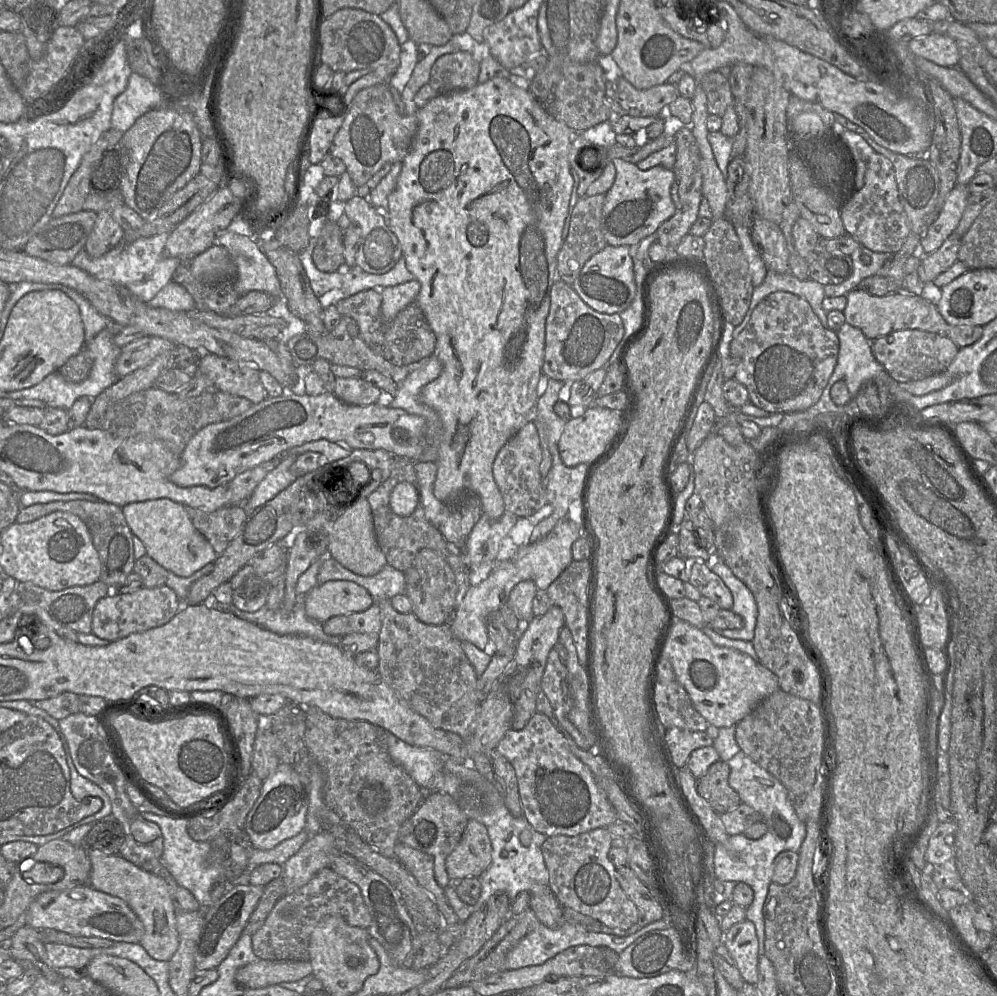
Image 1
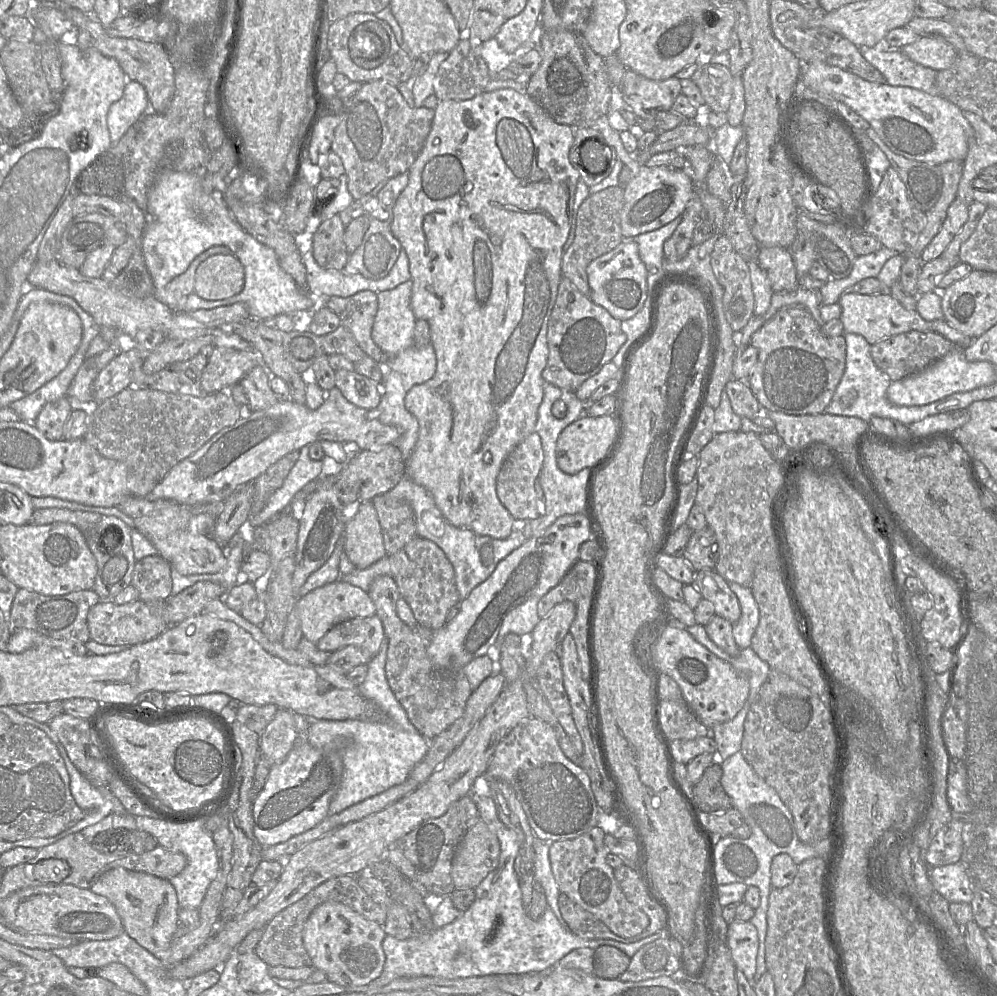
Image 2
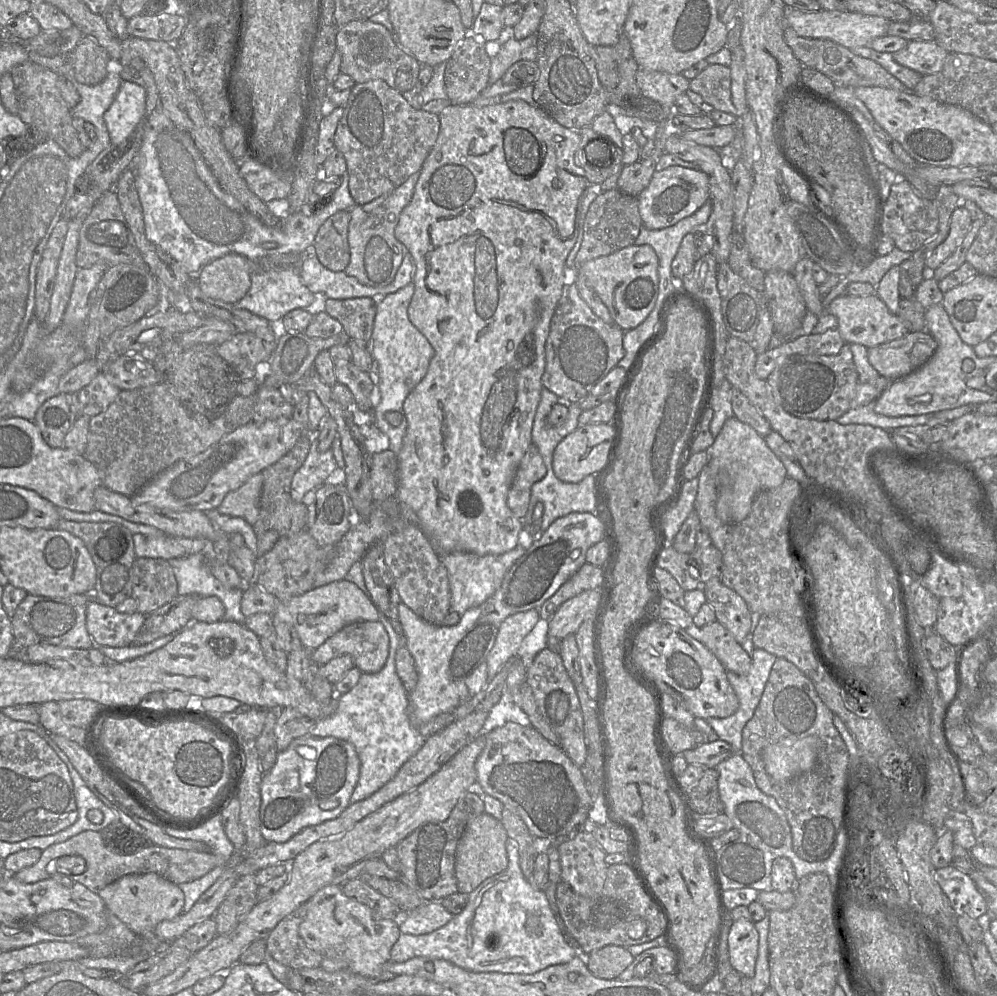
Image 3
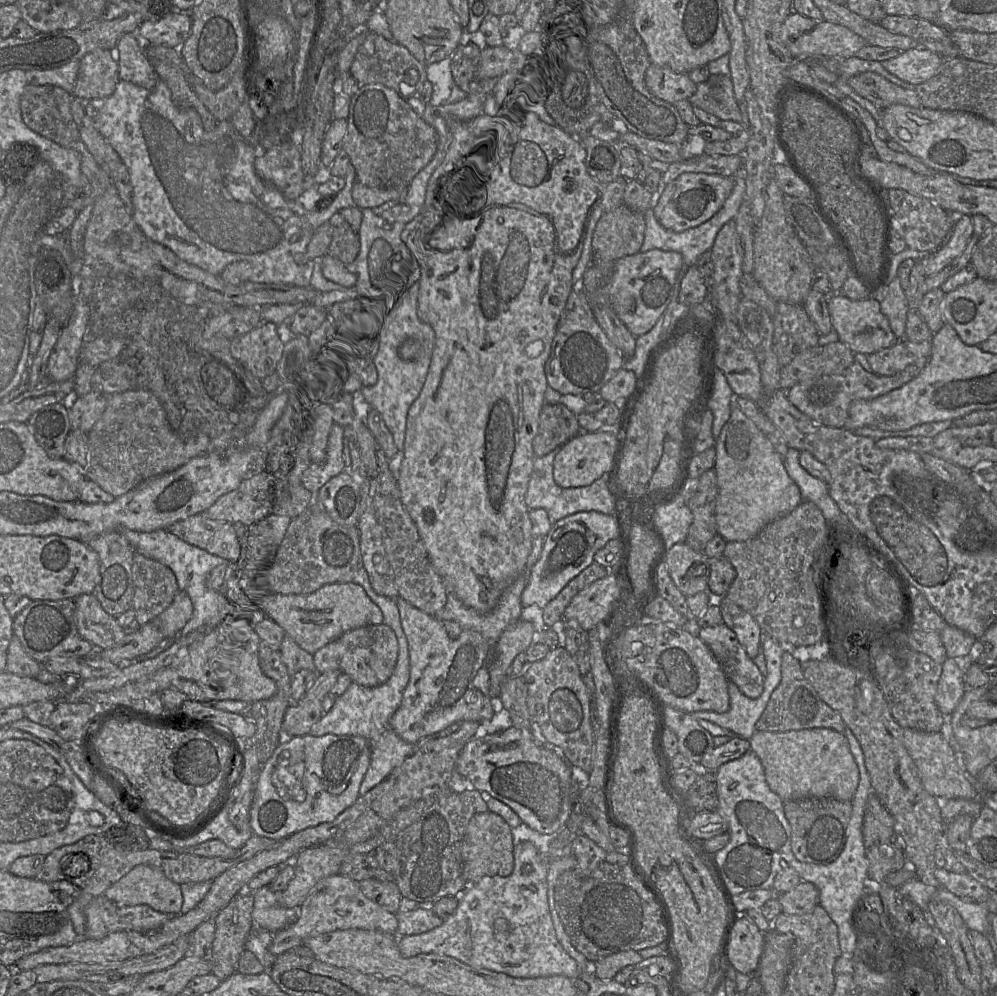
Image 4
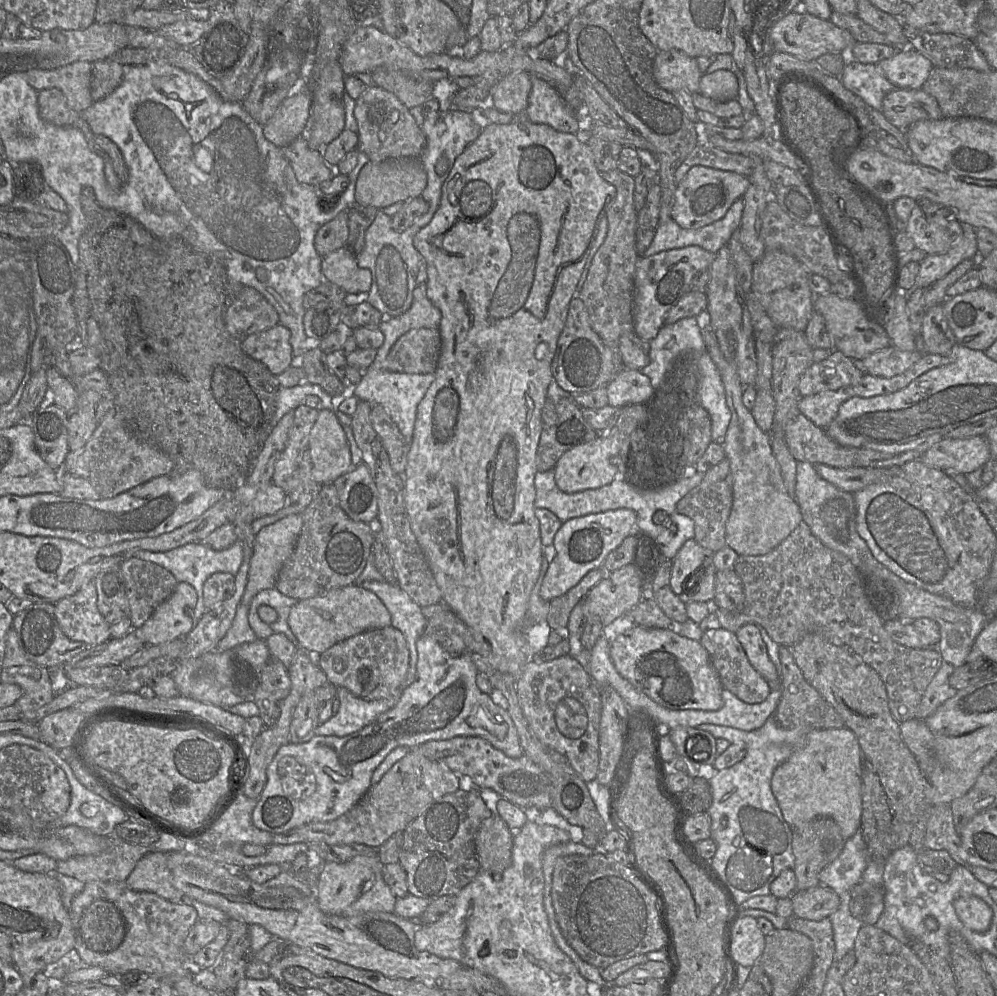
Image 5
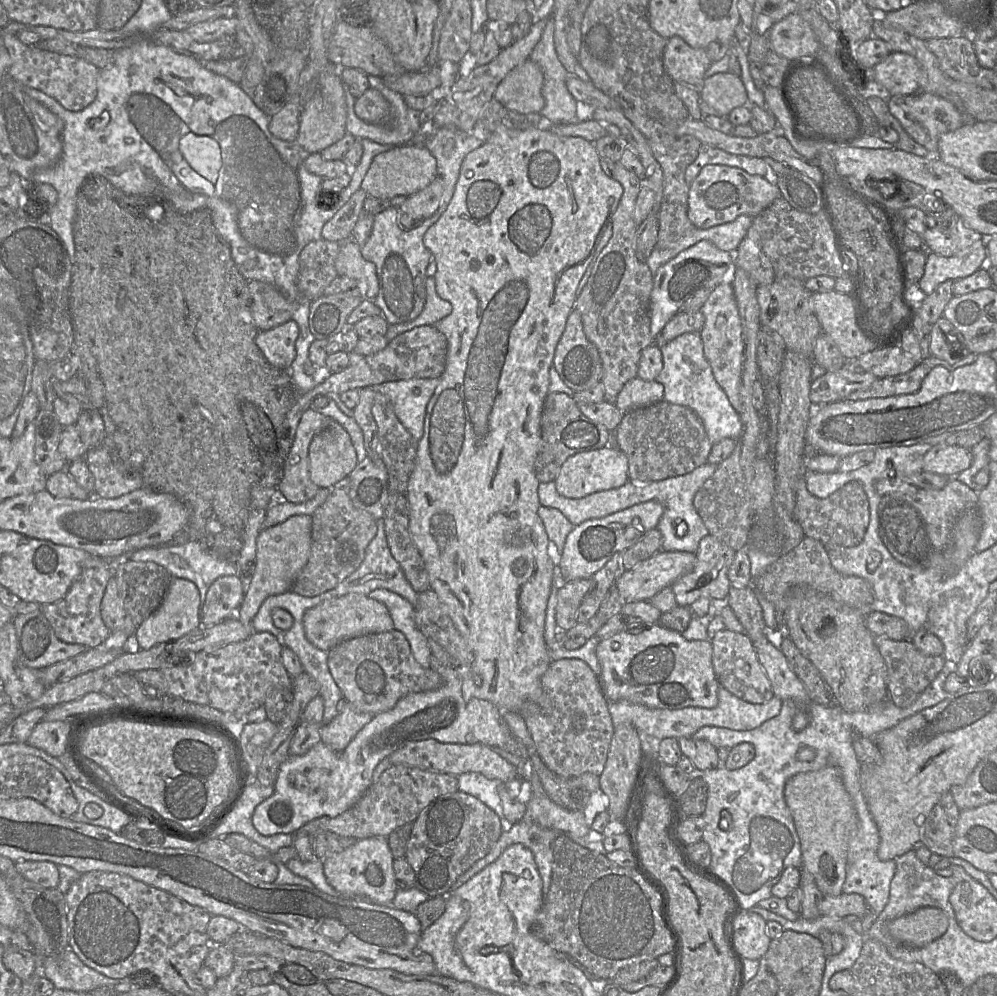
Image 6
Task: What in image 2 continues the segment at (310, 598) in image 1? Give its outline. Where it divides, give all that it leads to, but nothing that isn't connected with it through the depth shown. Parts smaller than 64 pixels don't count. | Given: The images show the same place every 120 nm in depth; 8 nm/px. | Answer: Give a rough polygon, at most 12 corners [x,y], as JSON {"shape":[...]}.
{"shape":[[339,579],[298,598],[314,644],[343,621],[376,614],[368,593]]}

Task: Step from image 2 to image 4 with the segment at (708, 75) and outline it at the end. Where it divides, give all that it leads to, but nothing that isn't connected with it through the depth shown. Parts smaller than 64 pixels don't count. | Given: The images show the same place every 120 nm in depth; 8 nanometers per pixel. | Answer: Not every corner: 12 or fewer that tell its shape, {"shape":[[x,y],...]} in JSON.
{"shape":[[710,75],[688,100],[741,122],[730,75]]}

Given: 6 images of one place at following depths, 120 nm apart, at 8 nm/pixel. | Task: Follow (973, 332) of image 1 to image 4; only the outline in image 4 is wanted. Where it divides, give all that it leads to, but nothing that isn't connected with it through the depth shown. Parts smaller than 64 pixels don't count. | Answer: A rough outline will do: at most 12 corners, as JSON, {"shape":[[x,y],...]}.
{"shape":[[827,299],[832,328],[853,353],[898,341],[879,299]]}

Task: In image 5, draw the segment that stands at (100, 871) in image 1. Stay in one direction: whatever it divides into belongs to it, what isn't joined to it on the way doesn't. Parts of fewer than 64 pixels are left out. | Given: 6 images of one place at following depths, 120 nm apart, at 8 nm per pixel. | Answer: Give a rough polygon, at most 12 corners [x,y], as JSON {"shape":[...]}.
{"shape":[[165,853],[137,862],[125,883],[172,903],[186,900],[172,884]]}

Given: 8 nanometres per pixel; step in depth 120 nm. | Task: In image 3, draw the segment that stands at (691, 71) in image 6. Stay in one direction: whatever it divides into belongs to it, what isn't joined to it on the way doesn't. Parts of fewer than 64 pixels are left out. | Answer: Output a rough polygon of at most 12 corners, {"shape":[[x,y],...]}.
{"shape":[[639,68],[641,93],[662,106],[673,107],[689,89],[682,74]]}

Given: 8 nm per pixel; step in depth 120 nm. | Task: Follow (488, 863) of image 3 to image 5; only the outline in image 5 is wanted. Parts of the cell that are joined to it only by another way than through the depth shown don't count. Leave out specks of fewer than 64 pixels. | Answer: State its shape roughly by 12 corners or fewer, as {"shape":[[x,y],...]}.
{"shape":[[500,816],[475,834],[480,870],[512,862],[514,834]]}

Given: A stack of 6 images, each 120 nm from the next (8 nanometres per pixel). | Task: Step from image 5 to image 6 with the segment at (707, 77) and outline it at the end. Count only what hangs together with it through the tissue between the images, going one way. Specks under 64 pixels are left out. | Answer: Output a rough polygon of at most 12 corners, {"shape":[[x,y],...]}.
{"shape":[[730,72],[705,78],[700,100],[721,117],[747,104]]}

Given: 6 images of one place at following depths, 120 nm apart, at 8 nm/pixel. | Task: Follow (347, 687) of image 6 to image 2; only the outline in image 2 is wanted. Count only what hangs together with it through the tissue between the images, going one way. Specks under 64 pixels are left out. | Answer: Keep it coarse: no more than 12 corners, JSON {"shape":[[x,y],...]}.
{"shape":[[375,614],[332,627],[317,643],[333,653],[356,646],[374,657],[385,639]]}

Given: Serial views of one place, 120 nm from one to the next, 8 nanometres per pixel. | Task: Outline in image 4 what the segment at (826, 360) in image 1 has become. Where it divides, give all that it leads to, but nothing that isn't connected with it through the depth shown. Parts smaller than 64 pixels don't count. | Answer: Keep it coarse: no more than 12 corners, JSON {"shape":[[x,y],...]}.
{"shape":[[928,360],[892,376],[854,361],[841,374],[802,380],[787,400],[814,422],[842,428],[855,400],[915,378]]}

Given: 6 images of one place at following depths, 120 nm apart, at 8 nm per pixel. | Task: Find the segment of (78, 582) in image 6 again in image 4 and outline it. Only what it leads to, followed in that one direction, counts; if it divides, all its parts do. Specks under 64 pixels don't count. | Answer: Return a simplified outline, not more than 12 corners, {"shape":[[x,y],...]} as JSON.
{"shape":[[92,593],[74,599],[80,636],[95,649],[119,643],[127,629]]}

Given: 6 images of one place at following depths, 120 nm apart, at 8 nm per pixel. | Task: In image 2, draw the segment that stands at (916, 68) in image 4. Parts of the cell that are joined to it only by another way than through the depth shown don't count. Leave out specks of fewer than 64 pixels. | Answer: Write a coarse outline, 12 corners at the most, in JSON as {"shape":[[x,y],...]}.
{"shape":[[920,37],[901,49],[914,62],[936,71],[957,57],[940,37]]}

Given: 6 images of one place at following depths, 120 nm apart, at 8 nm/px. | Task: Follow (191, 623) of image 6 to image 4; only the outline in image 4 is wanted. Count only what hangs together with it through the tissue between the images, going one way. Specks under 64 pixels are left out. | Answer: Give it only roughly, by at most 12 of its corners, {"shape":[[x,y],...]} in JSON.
{"shape":[[184,591],[152,620],[164,638],[174,637],[191,619]]}

